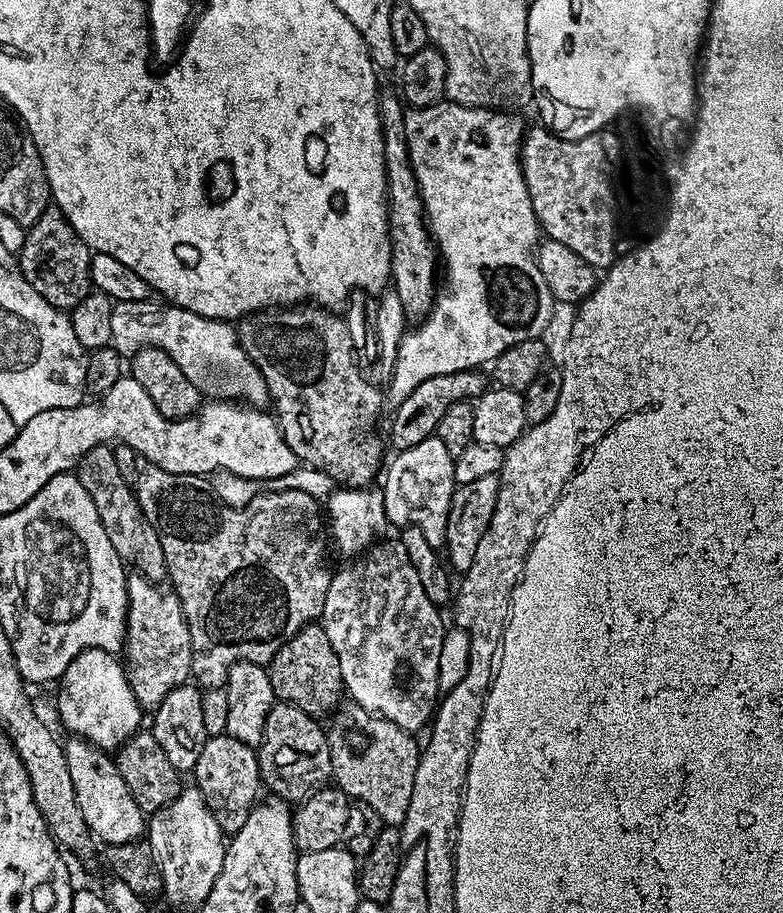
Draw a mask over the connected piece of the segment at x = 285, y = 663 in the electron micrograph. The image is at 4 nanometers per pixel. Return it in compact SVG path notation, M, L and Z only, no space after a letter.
M323 623L305 624L294 638L283 644L278 654L274 654L267 670L270 686L274 686L274 694L281 704L293 704L306 714L324 718L341 703L340 692L342 696L345 691L342 666L338 654L334 654L334 646L330 646L330 638L326 638Z

